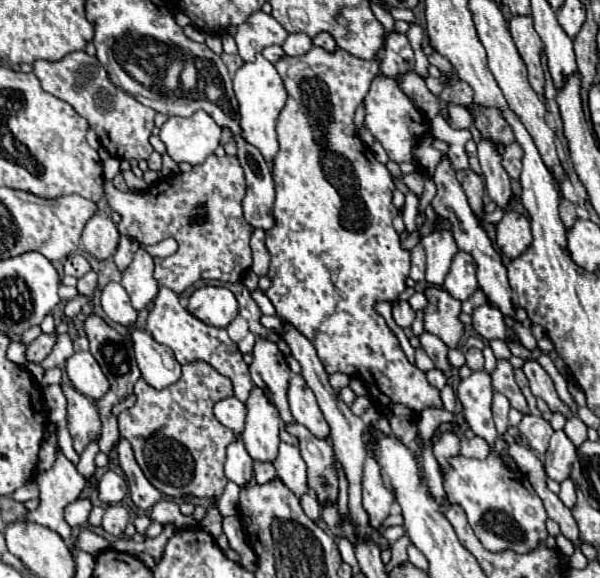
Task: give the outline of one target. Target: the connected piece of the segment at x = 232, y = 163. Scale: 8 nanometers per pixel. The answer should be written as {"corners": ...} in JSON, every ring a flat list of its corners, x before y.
{"corners":[[210,156,204,164,194,166,190,172,162,178,144,192,120,192,114,188,110,180,106,180,104,192,110,208,122,216,118,224,120,234,134,238,136,242,140,242,140,246,154,246,164,238,174,238,178,242,176,254,166,258,154,258,156,264,154,278,158,280,160,286,166,286,176,294,182,294,196,280,240,282,242,274,252,266,250,236,254,228,242,216,242,198,246,194,246,180,236,156]]}

